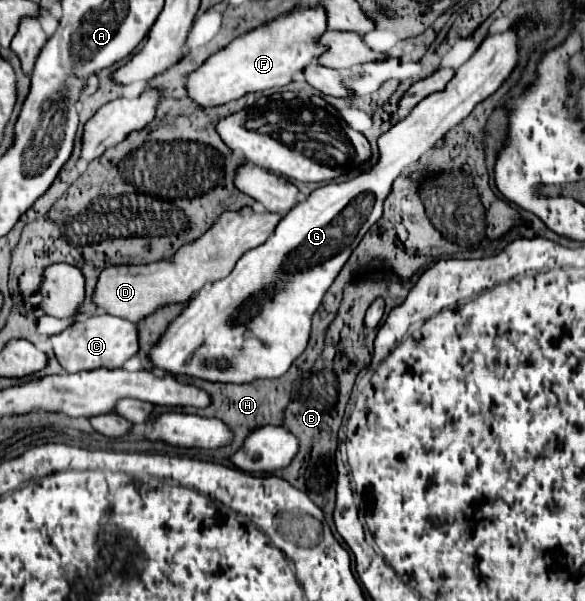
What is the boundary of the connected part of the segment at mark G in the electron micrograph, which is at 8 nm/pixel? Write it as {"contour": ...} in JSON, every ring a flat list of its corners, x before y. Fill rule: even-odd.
{"contour":[[513,29,489,35,473,53,473,57,457,69,457,73,443,91,427,95,413,107,407,117,397,121,387,133,379,137,379,157,369,169,347,181,327,183,315,189,305,201,295,205,281,219,275,233,263,245,245,251,245,255,237,261,237,265,225,279,215,281,209,289,203,287,197,297,191,299,183,315,177,317,167,329,167,333,161,337,161,341,153,349,149,349,153,365,171,373,187,373,191,377,221,383,247,383,253,379,281,377,291,367,291,363,305,351,311,331,311,315,317,311,325,291,349,259,351,251,359,245,363,235,375,223,377,217,371,217,371,211,383,209,383,201,391,193,393,181,409,163,419,161,421,155,425,155,461,119,465,119,479,101,487,99,501,87,501,83,509,77,517,63,515,43,517,35]]}

